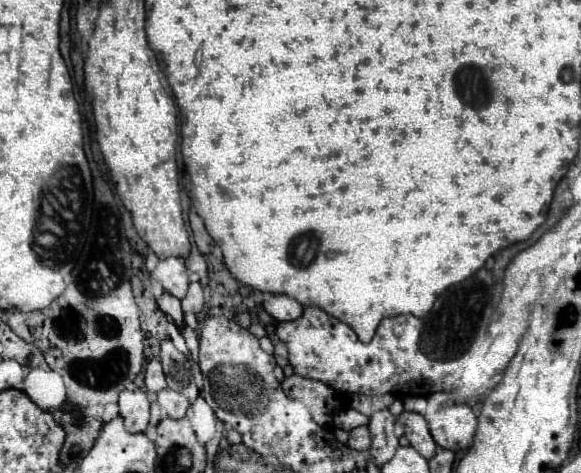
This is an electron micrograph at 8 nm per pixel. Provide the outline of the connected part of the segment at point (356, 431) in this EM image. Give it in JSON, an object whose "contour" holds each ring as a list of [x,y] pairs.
{"contour":[[[367,426],[353,428],[353,430],[349,432],[349,446],[355,448],[355,450],[369,450],[369,448],[371,448],[369,428],[367,428]]]}

